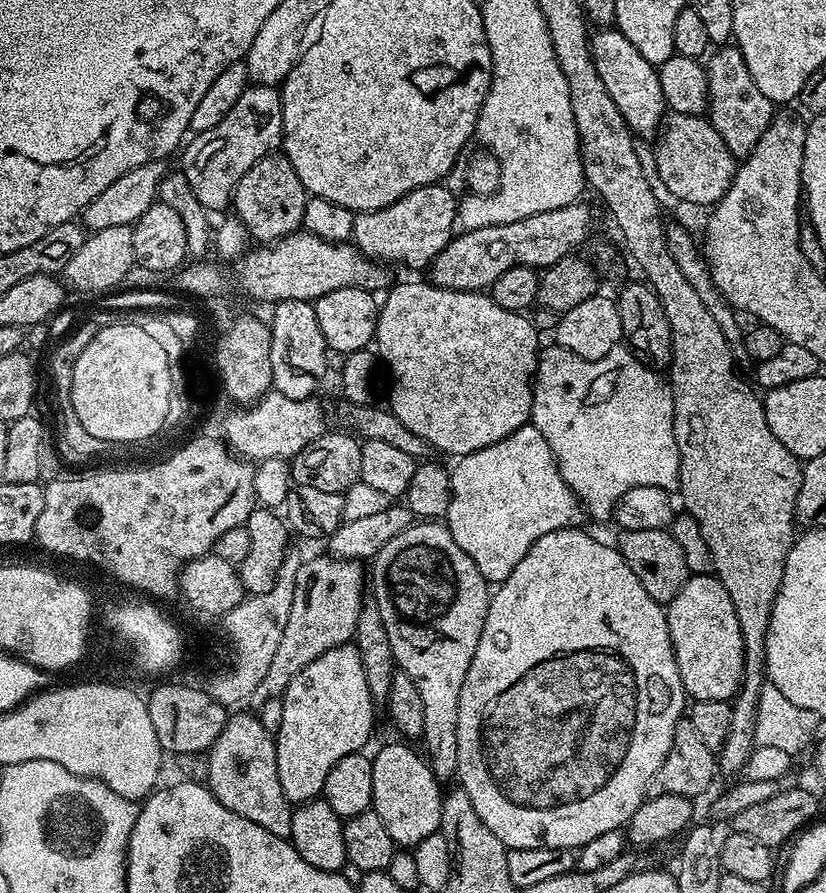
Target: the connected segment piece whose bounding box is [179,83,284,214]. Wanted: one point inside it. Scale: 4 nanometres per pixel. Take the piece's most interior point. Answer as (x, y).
(215, 161)

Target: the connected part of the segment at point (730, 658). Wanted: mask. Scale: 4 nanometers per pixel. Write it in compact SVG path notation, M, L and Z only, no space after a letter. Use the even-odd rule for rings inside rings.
M689 575L688 581L674 594L672 601L666 605L670 642L674 646L674 658L678 662L678 674L682 678L685 693L693 701L727 700L731 701L740 688L740 679L744 677L744 647L742 630L738 614L734 614L734 602L726 594L726 586L715 575Z

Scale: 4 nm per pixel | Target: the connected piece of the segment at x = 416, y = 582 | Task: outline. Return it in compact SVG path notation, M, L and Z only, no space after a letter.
M413 522L406 530L402 530L402 534L398 534L398 538L390 538L390 542L386 542L386 546L382 546L380 553L371 561L370 592L375 599L378 610L382 610L382 623L386 625L386 634L390 638L390 650L392 651L395 667L408 675L410 682L414 682L414 687L418 689L418 694L422 698L423 725L420 738L426 748L424 754L427 762L431 766L436 779L446 782L448 778L453 779L456 773L458 760L458 694L462 694L462 682L466 682L466 670L470 670L470 662L474 662L474 650L478 650L478 638L482 638L482 626L486 622L486 610L490 599L489 581L482 578L478 566L474 566L474 562L470 562L470 554L466 554L466 550L462 550L462 546L458 546L458 542L454 542L450 530L443 523Z

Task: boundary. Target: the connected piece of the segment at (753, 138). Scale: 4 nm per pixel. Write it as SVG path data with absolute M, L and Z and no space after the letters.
M735 46L717 47L707 57L706 71L708 73L707 120L712 123L714 130L718 130L718 134L722 134L722 142L726 142L726 146L734 154L741 154L740 152L751 154L760 144L760 139L766 134L768 127L772 125L774 119L772 100L766 98L762 90L758 90L746 66L746 58L742 58L739 48Z

